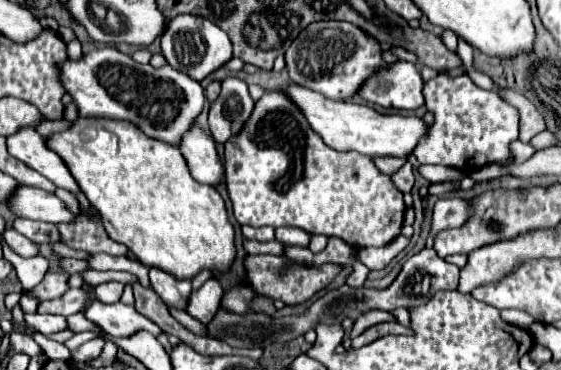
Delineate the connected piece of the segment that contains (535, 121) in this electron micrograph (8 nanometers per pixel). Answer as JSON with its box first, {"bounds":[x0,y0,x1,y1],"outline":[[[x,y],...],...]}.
{"bounds":[499,89,545,143],"outline":[[[499,89],[499,93],[521,113],[521,141],[523,143],[529,143],[537,133],[545,131],[543,115],[535,109],[535,105],[531,101],[527,101],[527,97],[523,97],[521,93],[515,93],[515,91],[507,91],[507,89]]]}

